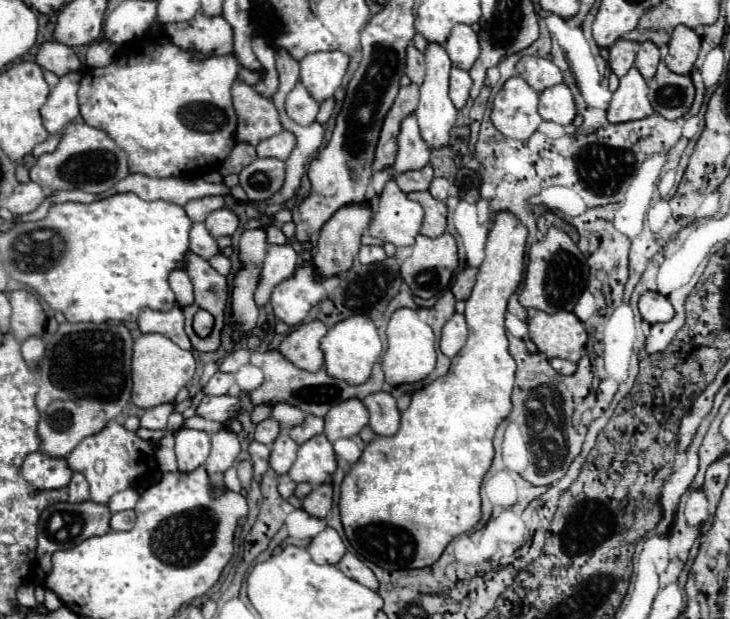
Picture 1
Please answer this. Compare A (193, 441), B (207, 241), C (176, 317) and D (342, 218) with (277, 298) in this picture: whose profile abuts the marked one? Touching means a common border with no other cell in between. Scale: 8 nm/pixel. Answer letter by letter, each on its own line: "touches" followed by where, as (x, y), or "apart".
A: apart
B: apart
C: apart
D: touches (315, 272)

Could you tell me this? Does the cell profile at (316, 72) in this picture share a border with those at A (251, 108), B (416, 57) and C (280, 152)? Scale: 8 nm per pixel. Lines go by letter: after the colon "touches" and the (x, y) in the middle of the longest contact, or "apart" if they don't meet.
A: apart
B: apart
C: apart

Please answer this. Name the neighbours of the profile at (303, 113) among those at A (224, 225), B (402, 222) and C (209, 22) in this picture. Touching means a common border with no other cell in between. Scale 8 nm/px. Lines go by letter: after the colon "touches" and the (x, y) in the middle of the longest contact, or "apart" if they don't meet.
A: apart
B: apart
C: apart

